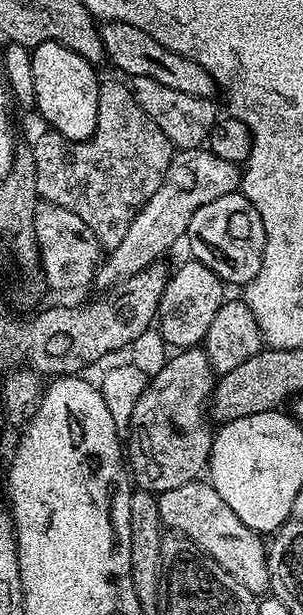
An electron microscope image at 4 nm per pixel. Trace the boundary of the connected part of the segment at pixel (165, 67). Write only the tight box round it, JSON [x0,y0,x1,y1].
[100,21,217,99]

